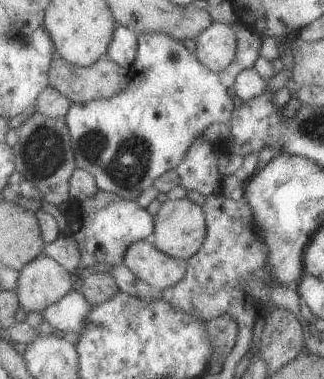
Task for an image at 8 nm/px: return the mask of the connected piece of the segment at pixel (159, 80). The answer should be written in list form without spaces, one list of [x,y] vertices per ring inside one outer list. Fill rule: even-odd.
[[[238,18],[233,27],[239,37],[239,51],[236,59],[223,72],[218,73],[206,67],[197,58],[197,54],[192,55],[186,45],[168,34],[139,34],[138,55],[133,65],[136,76],[132,78],[130,87],[113,98],[92,100],[87,104],[73,102],[65,118],[71,131],[77,165],[96,177],[100,190],[114,192],[127,200],[138,199],[144,189],[154,187],[160,177],[183,163],[195,141],[204,136],[204,131],[212,123],[218,123],[224,128],[228,125],[236,110],[230,87],[234,87],[242,71],[255,67],[260,59],[264,38]]]

